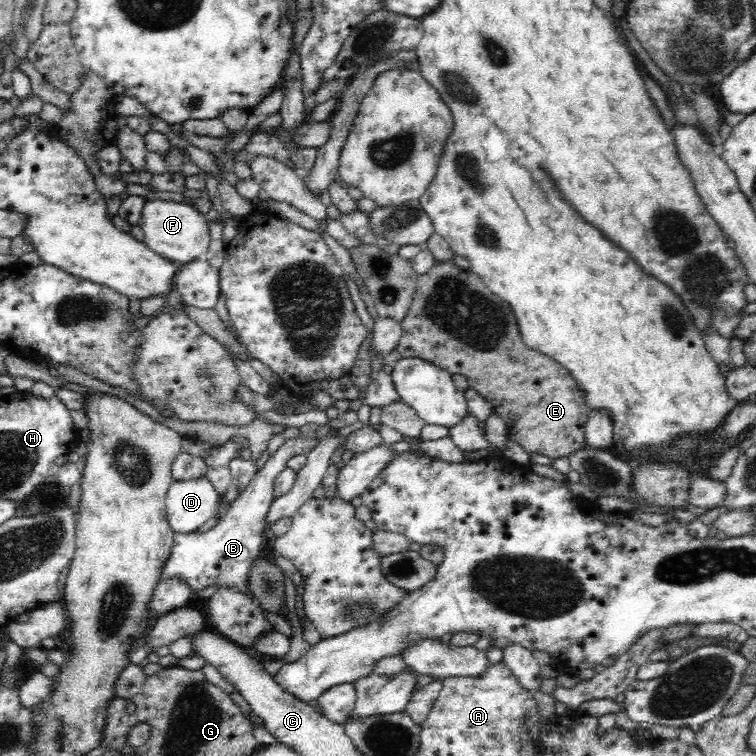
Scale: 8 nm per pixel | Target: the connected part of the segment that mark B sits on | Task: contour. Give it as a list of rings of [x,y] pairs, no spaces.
[[[306,424],[300,430],[303,436],[298,439],[285,439],[284,444],[280,447],[275,454],[270,457],[264,467],[255,474],[254,478],[244,491],[231,502],[230,508],[224,517],[206,532],[196,531],[190,534],[173,535],[174,540],[168,558],[164,560],[164,566],[158,570],[158,582],[165,581],[166,579],[178,578],[182,579],[184,583],[188,584],[190,590],[199,591],[207,586],[228,587],[236,589],[248,595],[262,611],[266,621],[270,622],[274,631],[281,632],[288,637],[293,636],[290,622],[286,616],[268,612],[259,600],[255,600],[255,594],[252,594],[249,589],[248,573],[251,564],[259,557],[260,553],[265,550],[263,544],[264,535],[264,518],[266,512],[274,500],[273,496],[273,483],[276,476],[282,469],[286,468],[286,460],[290,456],[296,456],[310,450],[316,444],[316,437],[314,437],[314,430],[318,426],[316,424]]]

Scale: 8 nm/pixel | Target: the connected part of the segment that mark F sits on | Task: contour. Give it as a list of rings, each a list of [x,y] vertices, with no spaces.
[[[146,199],[137,224],[144,233],[144,244],[154,253],[177,265],[201,258],[210,242],[209,223],[196,207],[164,199]]]

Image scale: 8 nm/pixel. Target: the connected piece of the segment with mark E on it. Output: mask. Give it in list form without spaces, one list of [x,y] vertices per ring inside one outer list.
[[[434,260],[426,274],[418,275],[412,302],[400,322],[402,334],[397,344],[400,357],[420,358],[445,369],[450,375],[464,376],[469,389],[490,402],[493,413],[506,423],[509,436],[526,452],[538,452],[555,459],[586,446],[585,426],[592,411],[583,390],[560,362],[525,346],[510,305],[496,296],[477,274],[461,269],[454,261]]]

